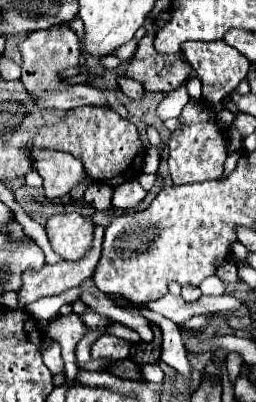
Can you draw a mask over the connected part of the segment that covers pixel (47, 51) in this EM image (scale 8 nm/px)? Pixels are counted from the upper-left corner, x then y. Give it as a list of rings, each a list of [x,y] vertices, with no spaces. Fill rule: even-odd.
[[[52,26],[46,30],[36,30],[24,42],[20,42],[18,48],[20,48],[22,60],[24,60],[22,84],[32,96],[36,96],[36,100],[42,106],[52,106],[58,110],[70,110],[70,108],[86,106],[86,104],[108,106],[106,98],[90,84],[68,84],[60,76],[60,72],[66,66],[76,66],[80,62],[80,40],[68,26]]]

